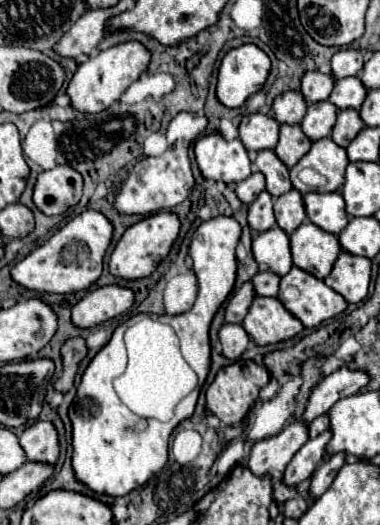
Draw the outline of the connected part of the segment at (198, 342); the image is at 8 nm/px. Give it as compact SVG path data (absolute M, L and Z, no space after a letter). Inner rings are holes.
M220 215L220 217L204 221L196 229L192 245L190 245L192 269L198 277L198 299L192 305L192 309L186 313L158 315L158 321L166 321L166 325L174 325L178 333L186 333L186 341L182 341L186 349L182 349L182 353L186 353L186 361L190 361L190 367L198 373L200 385L206 381L206 375L210 369L210 335L208 335L210 323L214 315L218 313L220 305L226 301L226 297L234 289L234 281L236 281L236 253L234 251L240 241L240 235L242 235L242 227L238 225L234 217Z

